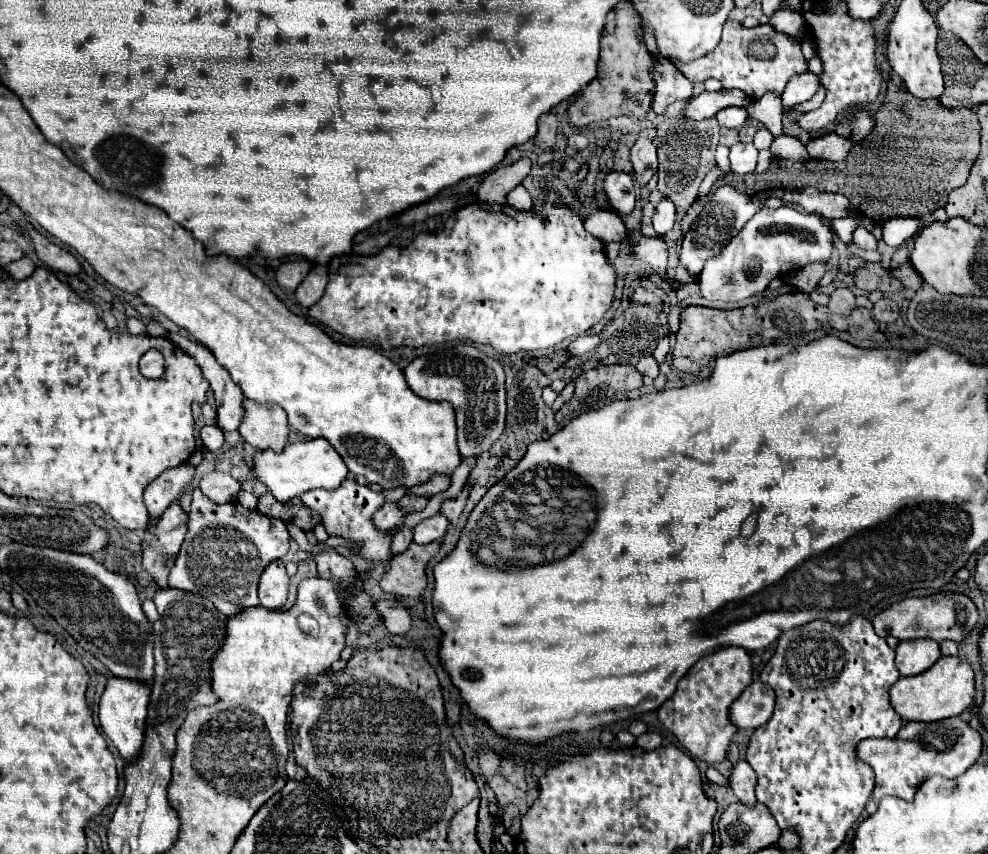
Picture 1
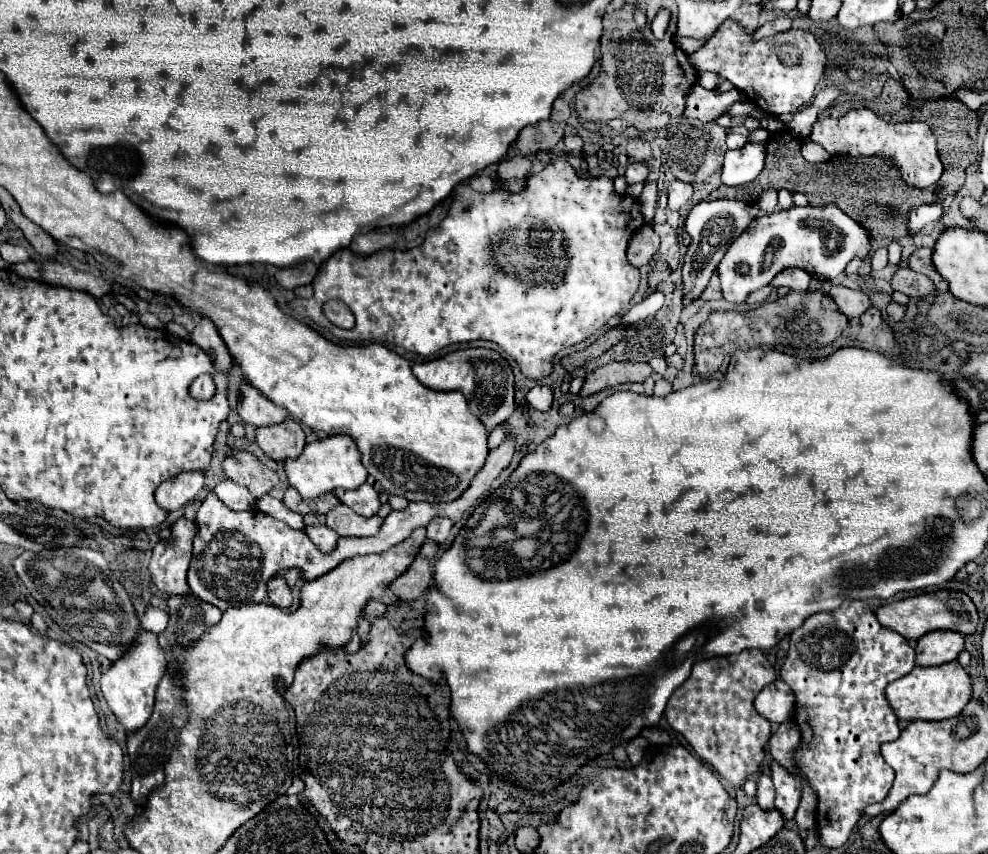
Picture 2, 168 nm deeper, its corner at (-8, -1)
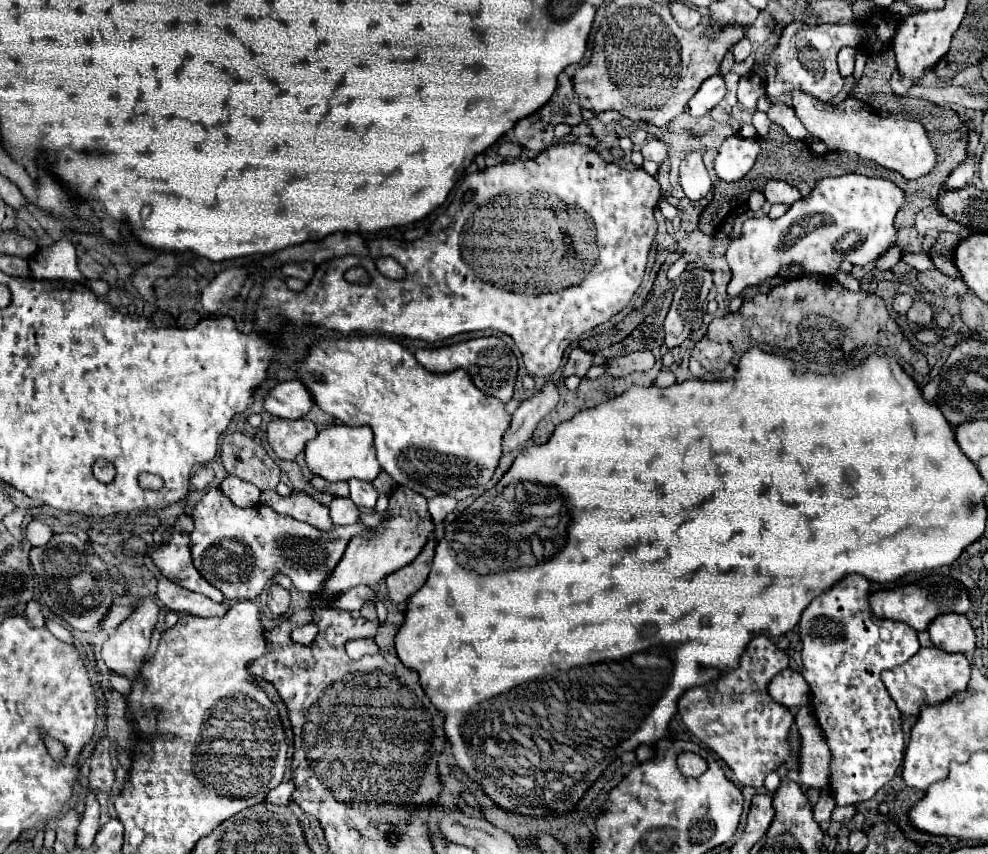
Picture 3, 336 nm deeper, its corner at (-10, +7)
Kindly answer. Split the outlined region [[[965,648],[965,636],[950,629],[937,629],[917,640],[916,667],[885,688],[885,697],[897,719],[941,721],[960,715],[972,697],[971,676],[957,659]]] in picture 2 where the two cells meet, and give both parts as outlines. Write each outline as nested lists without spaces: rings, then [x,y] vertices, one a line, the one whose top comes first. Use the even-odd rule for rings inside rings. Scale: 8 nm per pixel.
[[[937,629],[917,640],[916,665],[941,666],[956,661],[965,648],[965,636],[950,629]]]
[[[958,661],[941,666],[916,665],[910,673],[896,679],[885,688],[885,697],[897,719],[903,721],[941,721],[960,715],[972,697],[971,676]]]

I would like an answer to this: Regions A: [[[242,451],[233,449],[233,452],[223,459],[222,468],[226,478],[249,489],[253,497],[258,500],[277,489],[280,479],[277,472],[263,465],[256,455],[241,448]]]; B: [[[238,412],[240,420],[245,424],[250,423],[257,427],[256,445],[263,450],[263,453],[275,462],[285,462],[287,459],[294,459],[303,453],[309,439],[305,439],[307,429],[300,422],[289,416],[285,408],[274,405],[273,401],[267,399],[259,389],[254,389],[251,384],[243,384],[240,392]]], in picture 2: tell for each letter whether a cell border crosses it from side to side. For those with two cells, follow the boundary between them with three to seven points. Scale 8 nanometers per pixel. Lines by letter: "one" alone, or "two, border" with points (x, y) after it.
A: one
B: two, border (289, 416), (277, 424), (259, 426), (257, 428)

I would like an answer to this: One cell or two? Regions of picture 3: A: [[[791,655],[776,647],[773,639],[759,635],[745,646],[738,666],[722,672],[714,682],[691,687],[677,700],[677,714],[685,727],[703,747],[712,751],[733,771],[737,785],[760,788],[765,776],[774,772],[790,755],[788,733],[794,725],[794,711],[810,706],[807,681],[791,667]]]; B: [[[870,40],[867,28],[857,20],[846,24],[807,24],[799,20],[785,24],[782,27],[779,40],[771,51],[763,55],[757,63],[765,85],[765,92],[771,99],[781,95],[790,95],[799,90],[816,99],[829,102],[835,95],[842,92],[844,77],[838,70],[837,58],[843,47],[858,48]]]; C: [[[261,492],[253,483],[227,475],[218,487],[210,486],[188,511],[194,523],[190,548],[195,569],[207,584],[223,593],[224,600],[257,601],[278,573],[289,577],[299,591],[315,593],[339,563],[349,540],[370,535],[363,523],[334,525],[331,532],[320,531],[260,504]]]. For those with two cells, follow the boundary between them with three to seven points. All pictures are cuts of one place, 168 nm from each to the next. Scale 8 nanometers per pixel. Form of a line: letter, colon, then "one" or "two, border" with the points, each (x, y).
A: two, border (790, 667), (779, 672), (767, 684), (766, 688), (772, 698), (793, 711)
B: one
C: two, border (218, 487), (238, 506), (248, 507), (259, 504)

